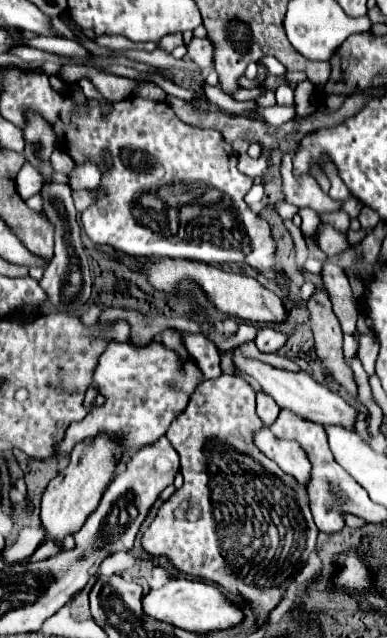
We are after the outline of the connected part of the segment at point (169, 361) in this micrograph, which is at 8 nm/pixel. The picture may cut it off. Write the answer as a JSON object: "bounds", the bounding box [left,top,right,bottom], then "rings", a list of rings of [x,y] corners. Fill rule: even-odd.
{"bounds":[55,339,203,459],"rings":[[[117,339],[107,341],[107,349],[99,355],[97,359],[97,367],[93,373],[93,385],[85,391],[85,401],[83,405],[89,407],[89,413],[83,421],[75,421],[69,425],[69,429],[65,431],[63,441],[59,441],[59,445],[55,445],[55,459],[65,459],[69,457],[69,453],[73,451],[73,447],[87,439],[87,437],[97,437],[97,435],[107,435],[113,441],[117,441],[117,451],[119,453],[131,453],[133,449],[143,449],[147,445],[157,443],[167,429],[171,427],[171,423],[179,417],[179,413],[185,411],[191,395],[195,393],[195,389],[203,383],[203,371],[199,369],[197,361],[193,357],[183,359],[175,349],[165,347],[161,341],[153,339],[149,345],[131,345],[129,341],[119,343]],[[103,397],[105,403],[103,405],[95,405],[95,399]]]}

